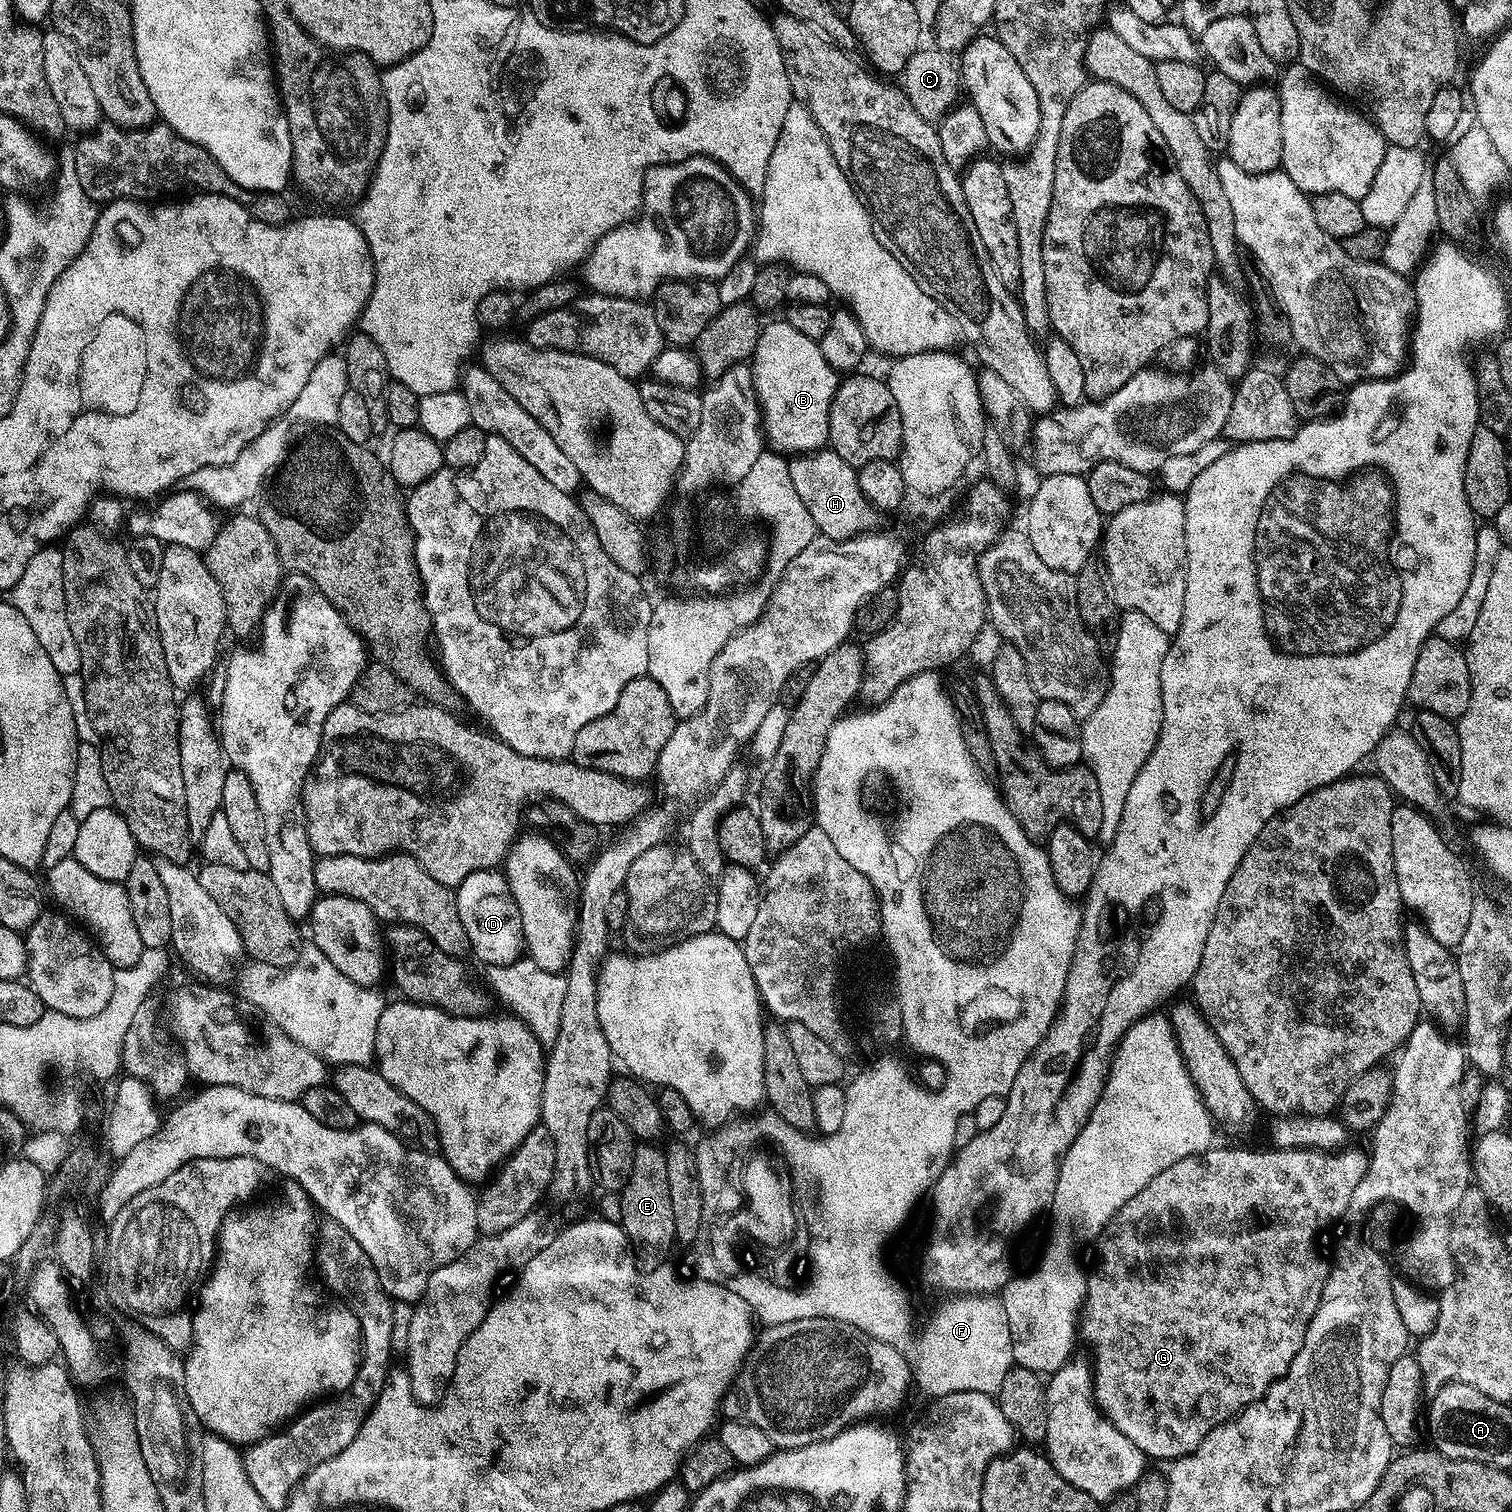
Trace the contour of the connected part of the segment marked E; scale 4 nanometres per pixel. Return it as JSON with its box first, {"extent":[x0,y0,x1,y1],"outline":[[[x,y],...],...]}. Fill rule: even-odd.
{"extent":[618,1142,675,1248],"outline":[[[640,1142],[636,1145],[634,1162],[630,1178],[619,1193],[620,1214],[618,1223],[630,1237],[631,1243],[648,1248],[655,1242],[656,1236],[675,1237],[674,1209],[670,1207],[670,1185],[666,1175],[664,1148],[652,1142]]]}

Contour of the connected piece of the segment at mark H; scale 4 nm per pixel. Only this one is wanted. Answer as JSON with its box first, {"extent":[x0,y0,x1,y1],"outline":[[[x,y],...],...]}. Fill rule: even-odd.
{"extent":[789,450,877,540],"outline":[[[817,450],[811,454],[799,455],[793,459],[789,466],[790,478],[793,479],[794,487],[802,498],[810,517],[814,520],[814,526],[821,537],[829,540],[853,540],[855,536],[863,536],[876,524],[877,509],[871,501],[864,496],[860,489],[860,478],[857,469],[847,464],[838,454],[831,450]]]}

